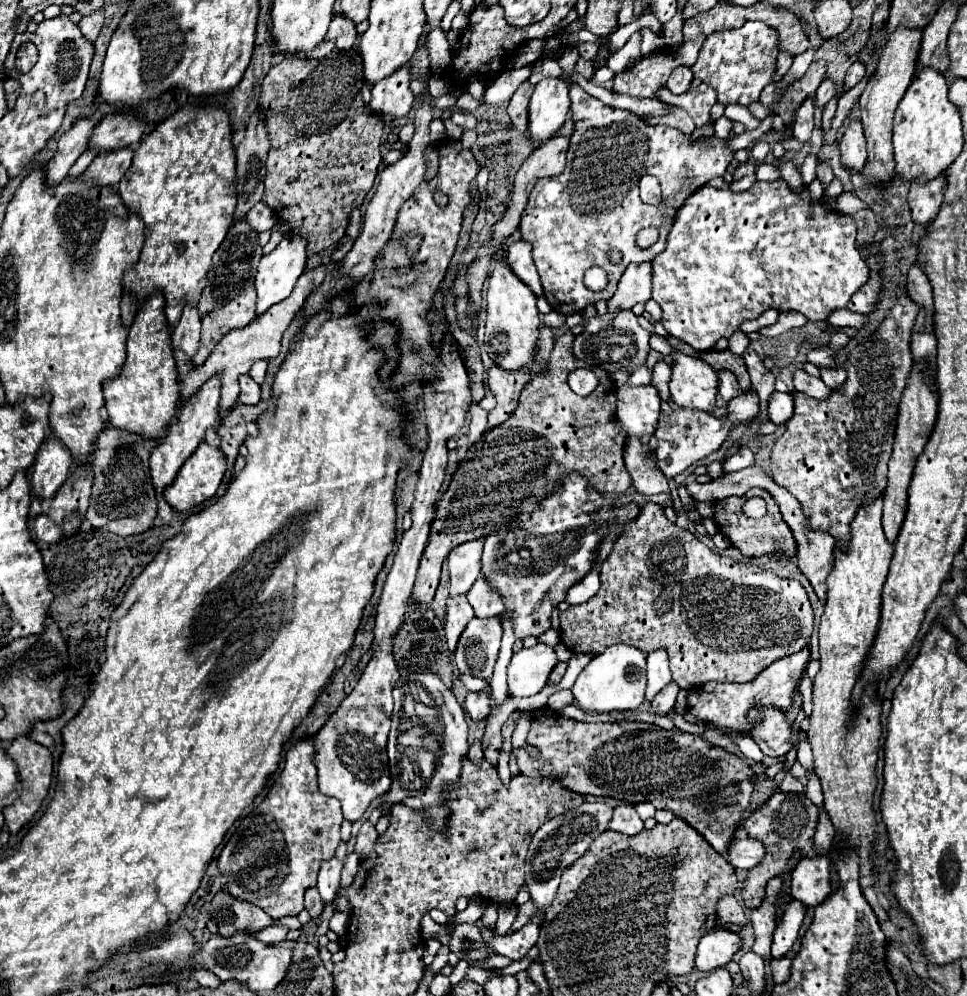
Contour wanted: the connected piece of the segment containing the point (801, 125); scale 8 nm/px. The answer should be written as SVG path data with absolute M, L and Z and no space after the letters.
M808 97L802 107L796 111L796 119L792 125L792 137L800 143L808 143L814 129L814 101Z

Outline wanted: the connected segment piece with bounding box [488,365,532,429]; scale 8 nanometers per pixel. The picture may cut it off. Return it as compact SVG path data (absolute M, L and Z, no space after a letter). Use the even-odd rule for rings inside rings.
M492 367L488 371L488 387L496 397L496 407L488 415L488 429L504 423L518 405L518 397L526 383L530 383L532 373L528 367L520 371L504 371L500 367Z

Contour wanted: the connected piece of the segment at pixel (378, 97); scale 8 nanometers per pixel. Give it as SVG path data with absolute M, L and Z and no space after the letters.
M400 67L394 75L378 81L372 87L372 101L370 109L378 115L390 117L404 117L412 107L414 95L410 91L410 75L408 67Z

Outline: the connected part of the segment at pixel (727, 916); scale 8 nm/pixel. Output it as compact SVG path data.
M726 895L726 897L720 899L720 903L716 907L716 913L718 913L718 921L734 921L738 925L744 925L746 923L744 909L736 901L736 897L732 897L732 895Z

